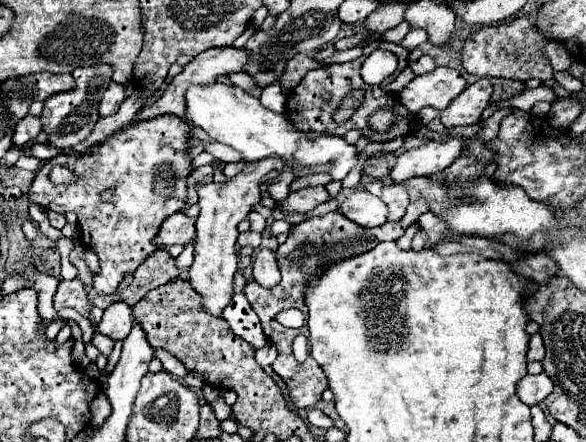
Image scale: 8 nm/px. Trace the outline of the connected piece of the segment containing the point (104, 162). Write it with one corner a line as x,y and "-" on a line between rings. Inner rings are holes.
158,116
154,120
136,122
120,132
114,132
106,142
102,142
102,146
100,144
94,146
90,154
88,152
82,156
60,154
48,160
36,174
28,190
28,200
58,214
65,215
70,210
78,214
80,240
84,246
94,250
100,260
102,272
100,276
94,278
94,288
100,294
112,294
122,282
122,274
132,274
140,266
140,262
144,262
150,254
154,254
154,250
158,250
158,246
154,246
154,234
158,234
158,226
162,226
164,218
184,208
188,198
186,180
194,172
192,158
188,156
190,130
192,126
188,122
174,116
-
56,164
72,170
76,174
76,184
66,184
66,186
52,184
50,172
-
104,190
112,190
112,198
108,202
100,198

